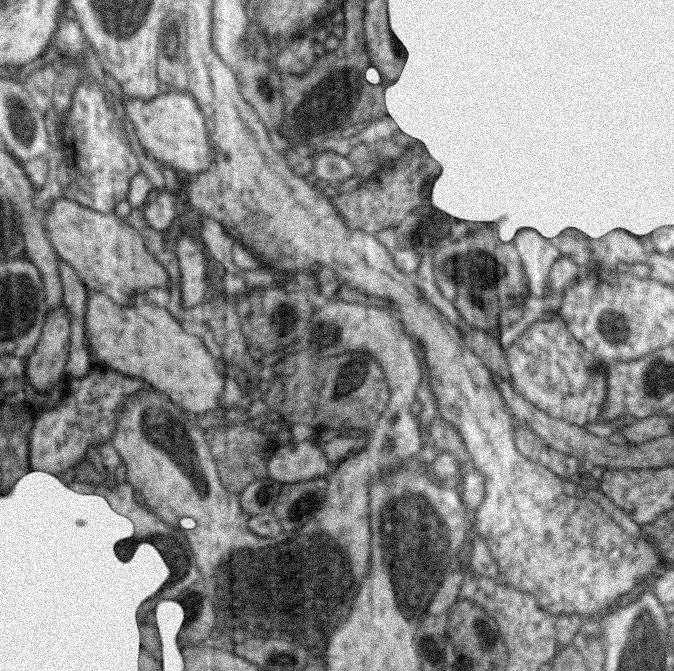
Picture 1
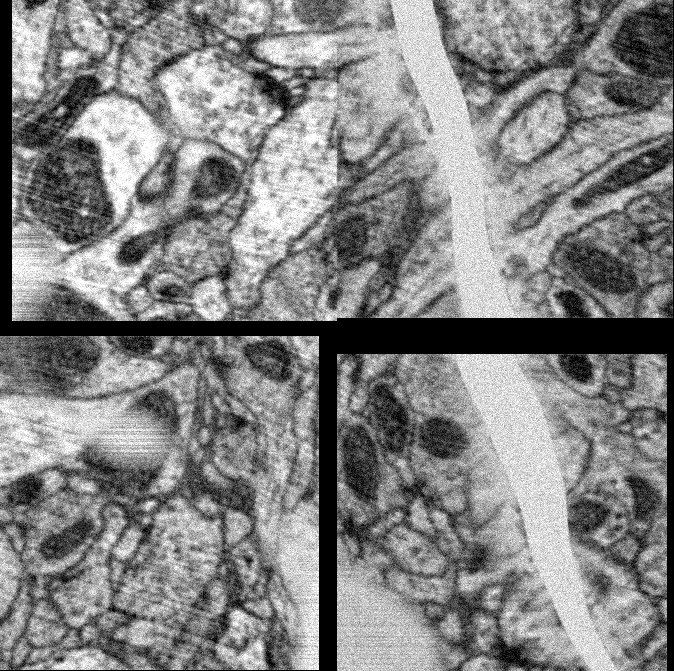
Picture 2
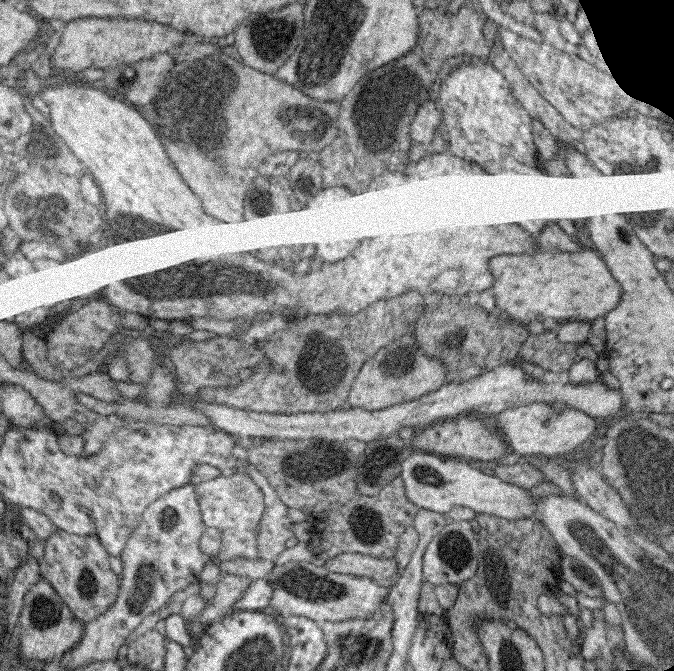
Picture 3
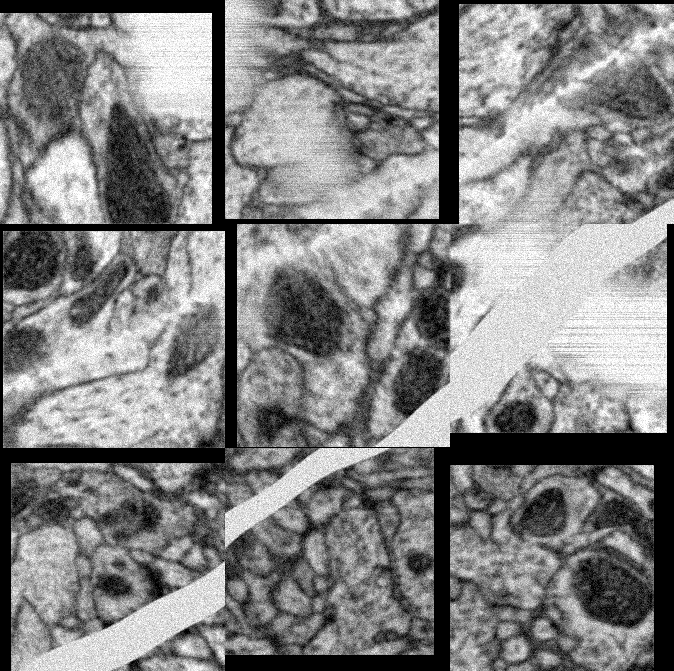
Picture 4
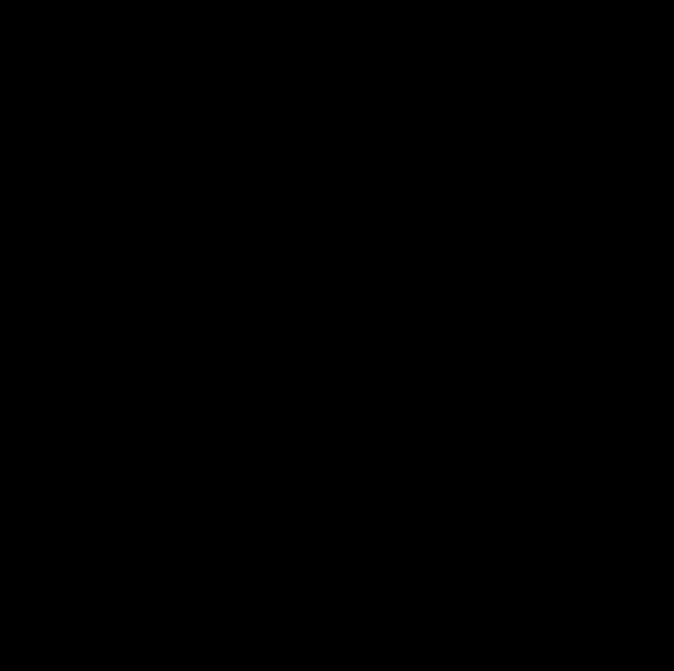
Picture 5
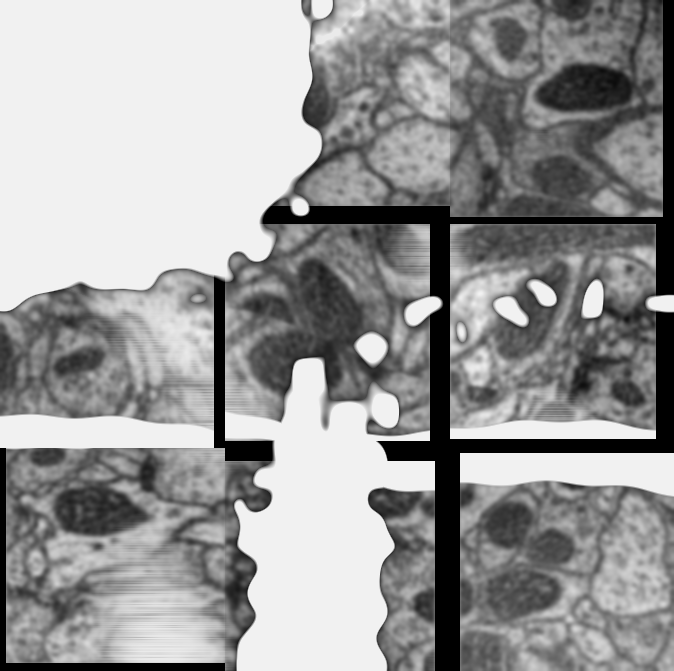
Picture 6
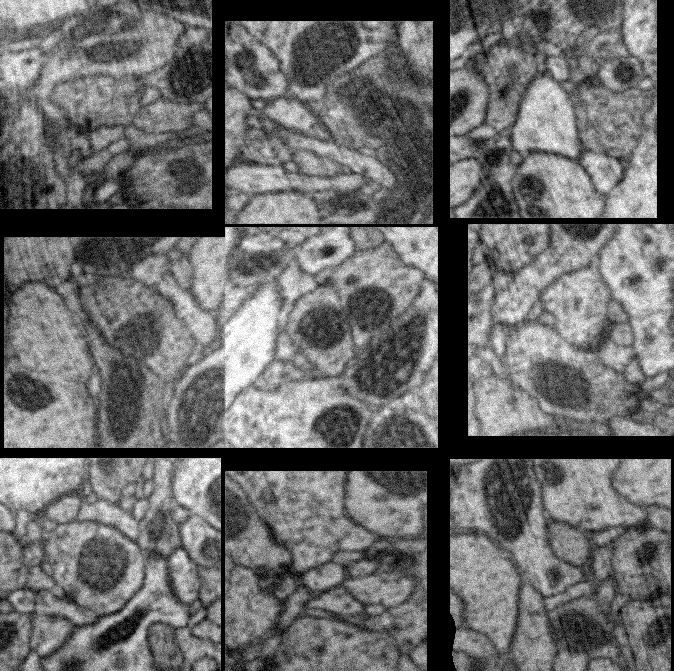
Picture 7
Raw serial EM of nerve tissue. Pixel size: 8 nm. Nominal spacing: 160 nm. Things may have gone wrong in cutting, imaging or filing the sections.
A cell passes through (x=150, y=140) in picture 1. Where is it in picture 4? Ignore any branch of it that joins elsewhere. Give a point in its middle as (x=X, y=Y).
(x=477, y=210)

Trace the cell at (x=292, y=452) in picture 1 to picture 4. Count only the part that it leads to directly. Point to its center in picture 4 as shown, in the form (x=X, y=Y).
(x=177, y=271)

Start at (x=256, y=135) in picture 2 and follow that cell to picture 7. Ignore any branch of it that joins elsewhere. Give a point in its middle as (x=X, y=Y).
(x=242, y=177)

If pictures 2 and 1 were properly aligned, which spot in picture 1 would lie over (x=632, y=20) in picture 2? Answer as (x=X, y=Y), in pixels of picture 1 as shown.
(x=100, y=8)

